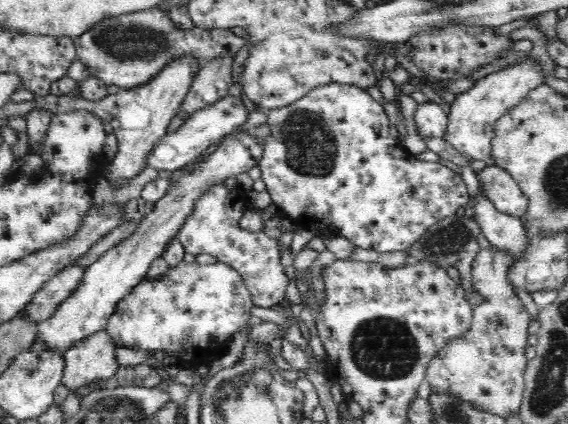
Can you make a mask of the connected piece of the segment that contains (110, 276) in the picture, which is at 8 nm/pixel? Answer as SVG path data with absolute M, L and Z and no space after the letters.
M249 130L235 131L224 136L219 147L209 155L205 163L195 167L193 173L176 184L170 184L167 195L154 203L152 212L145 214L138 223L138 230L119 245L106 251L95 263L89 264L77 289L59 303L54 315L38 325L37 343L40 349L63 355L67 350L103 330L114 313L120 299L123 299L143 275L147 275L151 262L162 255L169 239L173 239L185 217L193 211L199 195L203 195L215 183L248 173L258 166L262 159L262 143L257 142Z

